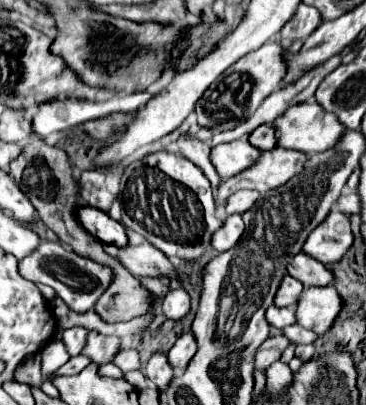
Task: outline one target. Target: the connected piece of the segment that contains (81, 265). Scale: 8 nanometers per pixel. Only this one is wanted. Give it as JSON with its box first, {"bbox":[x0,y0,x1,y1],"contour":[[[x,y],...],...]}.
{"bbox":[19,241,113,313],"contour":[[[43,241],[31,255],[23,257],[19,261],[19,275],[23,275],[23,279],[27,279],[31,283],[51,285],[57,291],[57,295],[73,311],[79,311],[79,313],[93,309],[93,305],[97,303],[97,299],[101,297],[101,293],[109,287],[109,283],[113,279],[111,267],[103,267],[91,259],[79,257],[69,247],[65,247],[63,243],[55,243],[55,241]]]}

